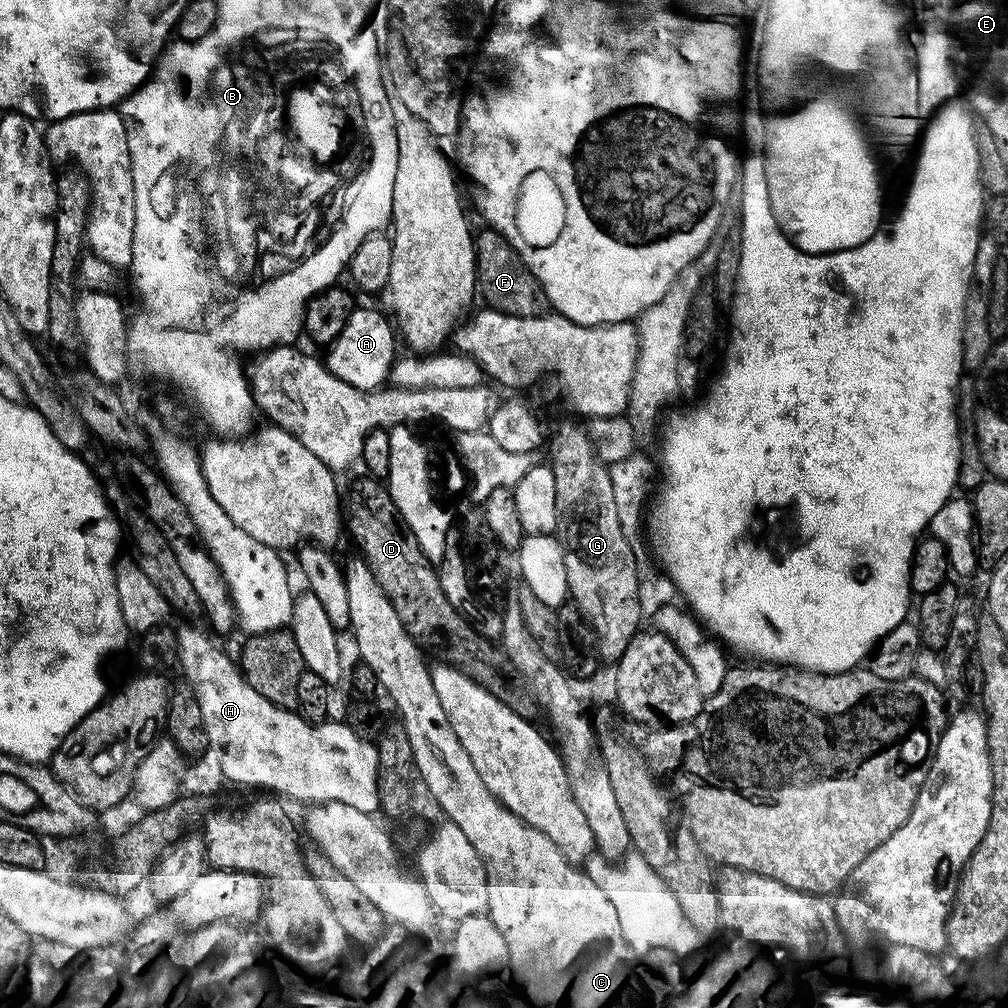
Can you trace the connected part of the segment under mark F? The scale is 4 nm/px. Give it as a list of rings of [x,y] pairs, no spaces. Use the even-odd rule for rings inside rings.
[[[484,226],[484,229],[474,236],[476,246],[476,286],[479,299],[484,299],[483,303],[502,315],[521,316],[523,319],[531,316],[542,316],[549,311],[550,305],[546,290],[538,282],[535,274],[528,269],[528,265],[510,246],[510,242],[501,232],[496,231],[491,226]]]

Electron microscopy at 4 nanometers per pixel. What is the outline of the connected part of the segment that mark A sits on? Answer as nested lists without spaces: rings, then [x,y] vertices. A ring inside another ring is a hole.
[[[353,307],[344,329],[337,334],[327,349],[329,352],[326,367],[338,378],[342,378],[344,382],[359,388],[362,392],[379,389],[385,383],[384,378],[386,380],[389,377],[398,352],[396,351],[398,336],[393,325],[390,322],[389,324],[382,313],[375,312],[372,308]]]

